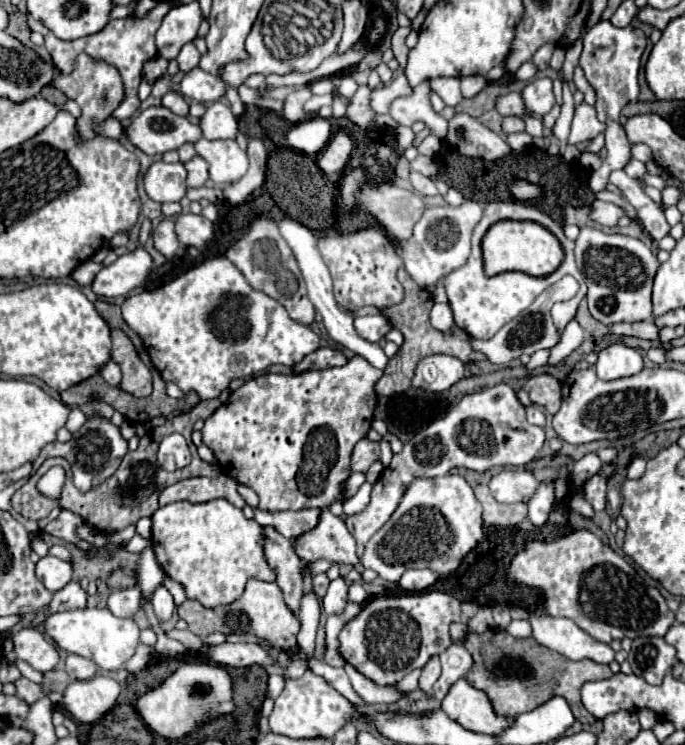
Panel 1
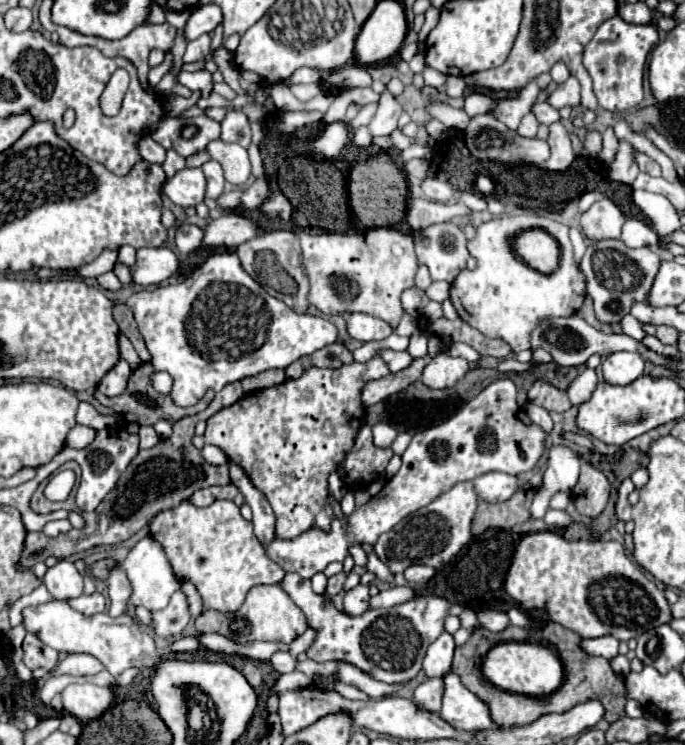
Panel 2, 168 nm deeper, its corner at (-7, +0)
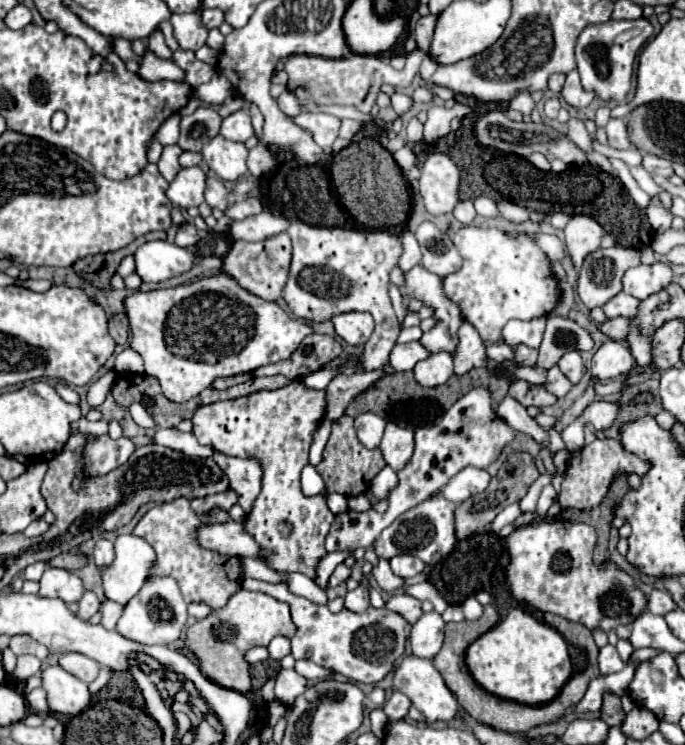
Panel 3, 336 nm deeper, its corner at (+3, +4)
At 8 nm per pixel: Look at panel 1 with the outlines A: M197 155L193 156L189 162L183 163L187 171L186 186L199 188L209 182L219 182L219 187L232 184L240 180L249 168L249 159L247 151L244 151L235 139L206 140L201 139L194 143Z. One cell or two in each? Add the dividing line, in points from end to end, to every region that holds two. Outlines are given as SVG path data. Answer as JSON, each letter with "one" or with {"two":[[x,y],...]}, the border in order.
{"A":{"two":[[197,155],[208,166],[207,175],[209,181]]}}

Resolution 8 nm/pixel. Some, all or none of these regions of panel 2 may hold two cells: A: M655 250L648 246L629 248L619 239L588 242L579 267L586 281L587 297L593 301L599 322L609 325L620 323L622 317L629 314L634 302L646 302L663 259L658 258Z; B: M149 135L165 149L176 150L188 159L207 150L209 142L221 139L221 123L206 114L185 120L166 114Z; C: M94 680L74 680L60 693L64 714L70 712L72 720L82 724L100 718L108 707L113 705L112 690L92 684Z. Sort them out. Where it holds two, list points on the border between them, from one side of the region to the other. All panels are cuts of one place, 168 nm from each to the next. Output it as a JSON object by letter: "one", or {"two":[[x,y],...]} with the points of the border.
{"A":"one","B":"one","C":"one"}

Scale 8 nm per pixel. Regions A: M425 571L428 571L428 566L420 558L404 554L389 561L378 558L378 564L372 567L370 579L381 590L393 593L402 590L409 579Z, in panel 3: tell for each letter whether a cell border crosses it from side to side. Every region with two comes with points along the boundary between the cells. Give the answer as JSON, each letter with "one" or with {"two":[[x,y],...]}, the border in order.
{"A":{"two":[[389,561],[390,568],[398,576],[407,580]]}}

